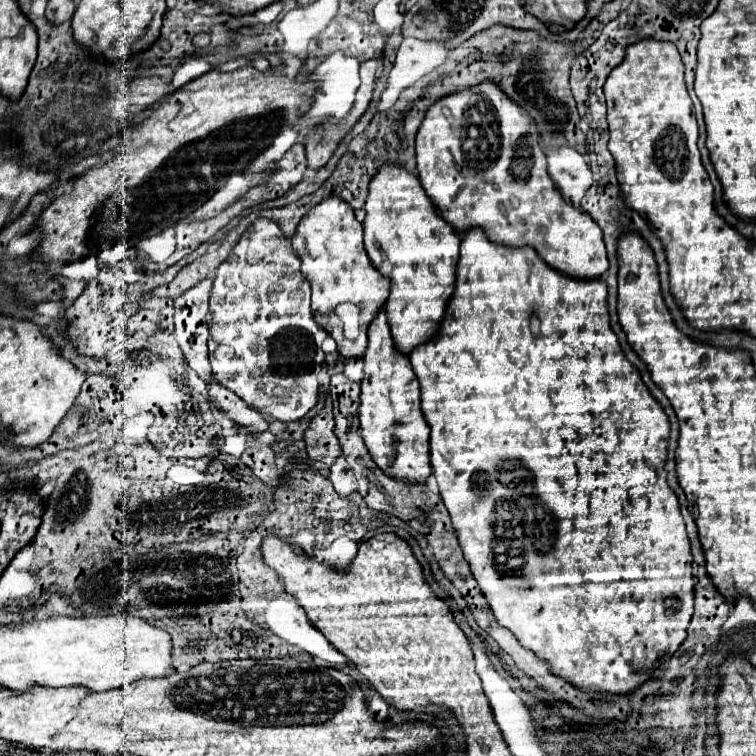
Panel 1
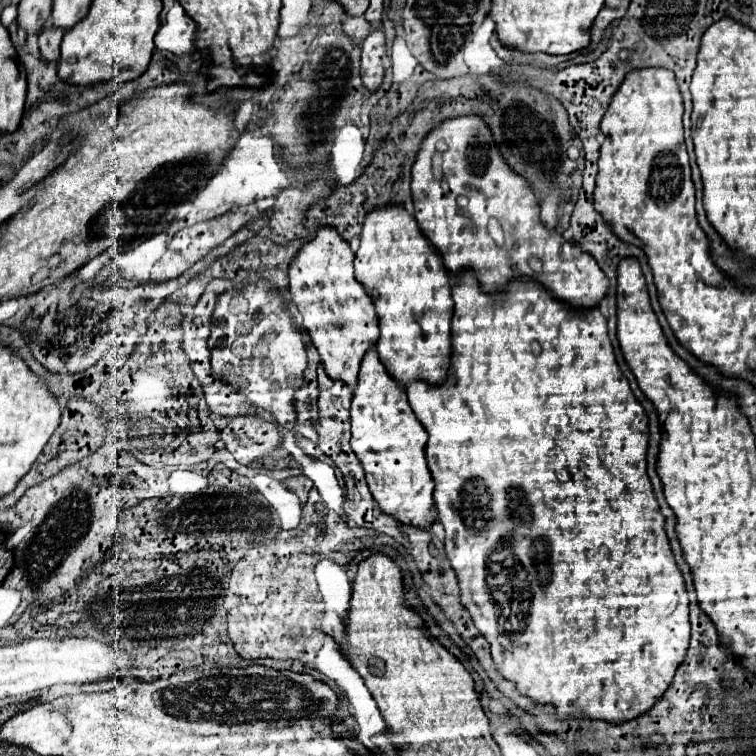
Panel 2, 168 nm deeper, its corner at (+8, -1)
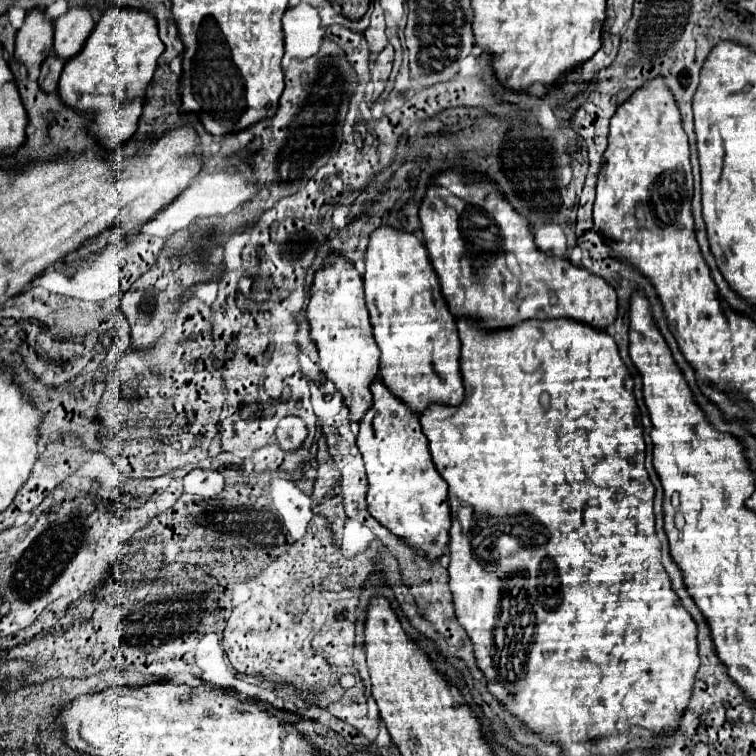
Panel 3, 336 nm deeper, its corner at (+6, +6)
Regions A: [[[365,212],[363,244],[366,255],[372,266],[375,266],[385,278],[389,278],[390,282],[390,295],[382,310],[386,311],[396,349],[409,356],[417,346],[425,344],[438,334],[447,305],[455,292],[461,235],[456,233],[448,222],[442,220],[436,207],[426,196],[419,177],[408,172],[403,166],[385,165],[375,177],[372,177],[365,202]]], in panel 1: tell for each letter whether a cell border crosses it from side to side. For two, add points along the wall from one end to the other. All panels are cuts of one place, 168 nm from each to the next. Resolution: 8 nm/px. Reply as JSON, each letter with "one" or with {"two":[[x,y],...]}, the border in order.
{"A":"one"}

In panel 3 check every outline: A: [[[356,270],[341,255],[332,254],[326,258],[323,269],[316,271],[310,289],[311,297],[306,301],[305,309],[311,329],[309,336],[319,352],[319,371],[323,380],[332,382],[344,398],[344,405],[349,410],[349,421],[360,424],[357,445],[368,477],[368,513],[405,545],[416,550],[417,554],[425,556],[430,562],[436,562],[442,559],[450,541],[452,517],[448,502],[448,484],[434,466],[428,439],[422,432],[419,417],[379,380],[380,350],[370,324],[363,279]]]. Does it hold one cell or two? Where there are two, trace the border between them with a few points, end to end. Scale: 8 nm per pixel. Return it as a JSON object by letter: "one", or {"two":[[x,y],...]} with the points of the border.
{"A":{"two":[[378,380],[375,380],[370,385],[372,402],[361,418],[360,423]]}}

